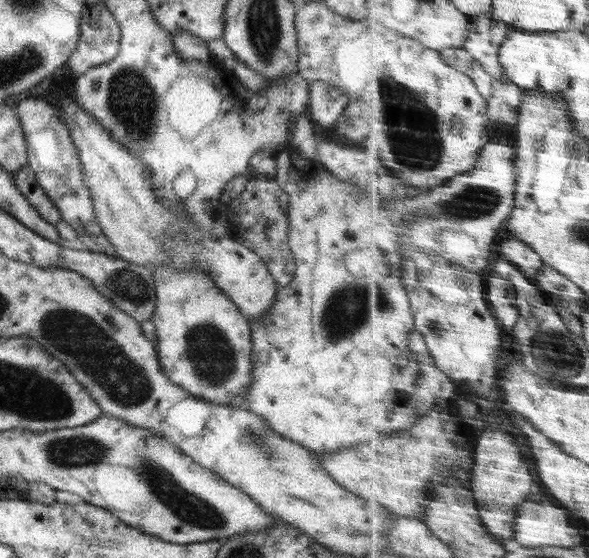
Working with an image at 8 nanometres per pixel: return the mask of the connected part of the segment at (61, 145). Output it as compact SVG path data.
M25 97L24 101L18 103L18 119L28 148L28 165L36 174L38 184L44 188L45 195L59 208L61 219L76 230L77 241L83 244L85 250L105 254L110 241L106 239L96 221L90 191L84 183L84 171L78 157L78 149L66 129L66 123L61 121L54 107L46 101L32 101Z

